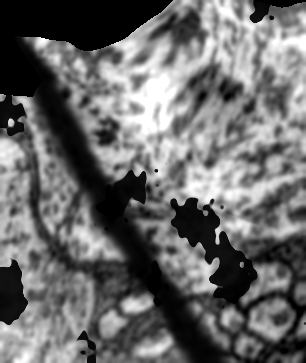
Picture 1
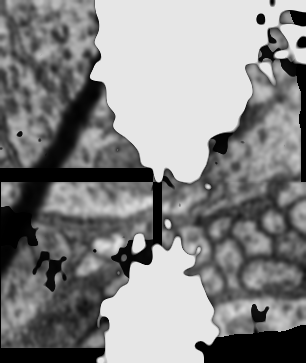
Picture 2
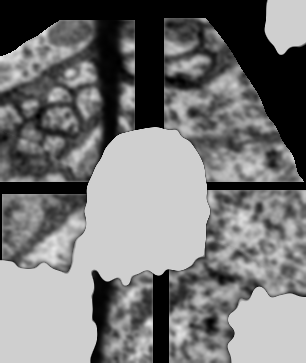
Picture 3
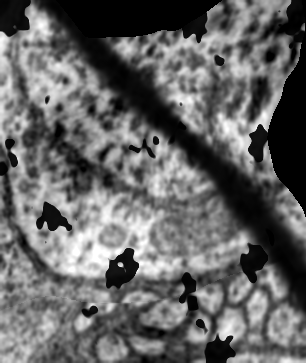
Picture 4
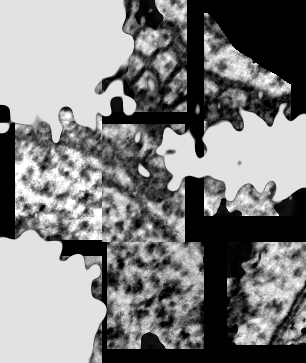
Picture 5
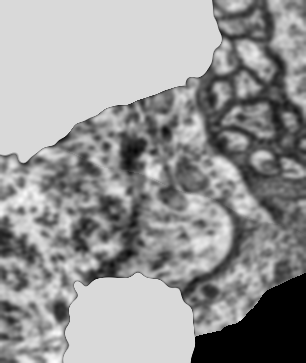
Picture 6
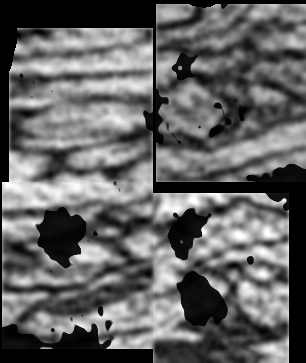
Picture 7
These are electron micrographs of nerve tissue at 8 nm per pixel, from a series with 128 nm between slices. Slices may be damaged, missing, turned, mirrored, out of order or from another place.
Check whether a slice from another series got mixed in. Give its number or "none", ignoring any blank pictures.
7

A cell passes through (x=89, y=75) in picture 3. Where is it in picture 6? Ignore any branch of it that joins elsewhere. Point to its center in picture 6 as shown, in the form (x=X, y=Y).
(x=253, y=55)

